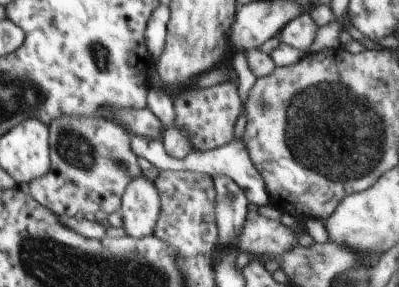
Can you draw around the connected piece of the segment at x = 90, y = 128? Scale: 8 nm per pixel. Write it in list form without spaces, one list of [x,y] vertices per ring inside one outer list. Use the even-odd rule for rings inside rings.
[[[62,115],[60,118],[53,120],[49,128],[49,141],[50,141],[50,156],[51,156],[51,169],[46,173],[46,176],[33,180],[28,186],[28,194],[37,200],[42,206],[48,208],[59,217],[74,217],[78,212],[82,214],[95,214],[99,216],[107,216],[112,212],[118,212],[121,209],[121,202],[124,191],[131,180],[142,174],[140,165],[136,162],[137,156],[132,152],[130,146],[130,137],[120,125],[106,119],[97,119],[96,117],[75,117],[70,115]]]

